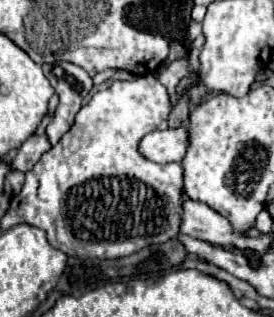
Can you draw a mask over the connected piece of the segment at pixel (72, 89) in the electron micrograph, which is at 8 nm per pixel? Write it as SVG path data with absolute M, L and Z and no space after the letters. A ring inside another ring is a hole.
M55 62L55 64L43 64L43 72L55 92L59 94L59 106L53 116L53 122L47 126L49 144L57 144L57 140L71 128L77 112L81 110L83 98L91 92L93 80L91 76L71 64L71 62Z

